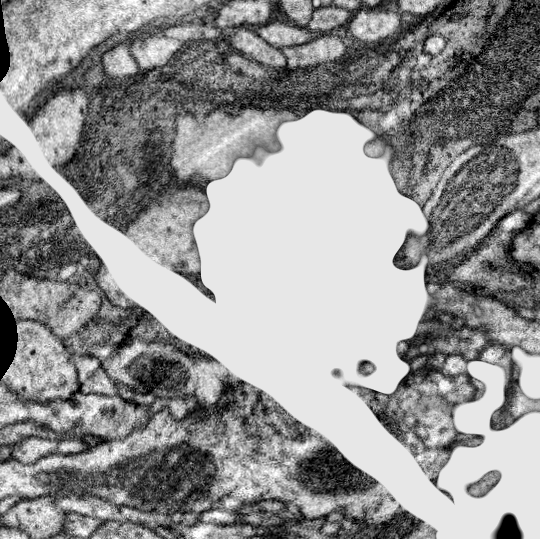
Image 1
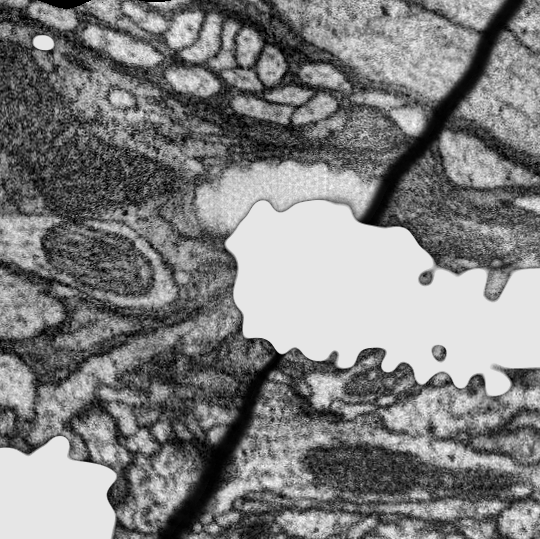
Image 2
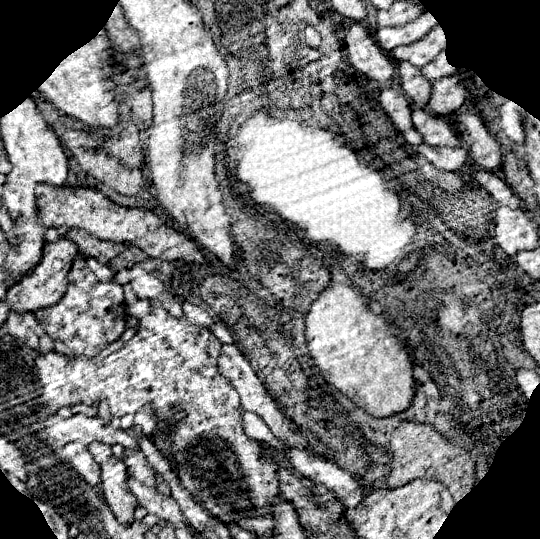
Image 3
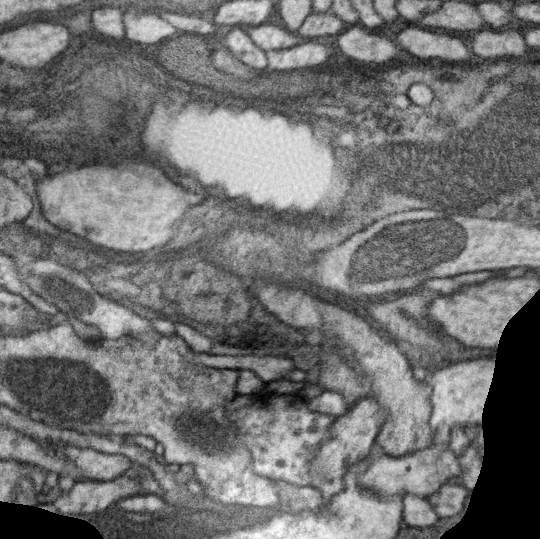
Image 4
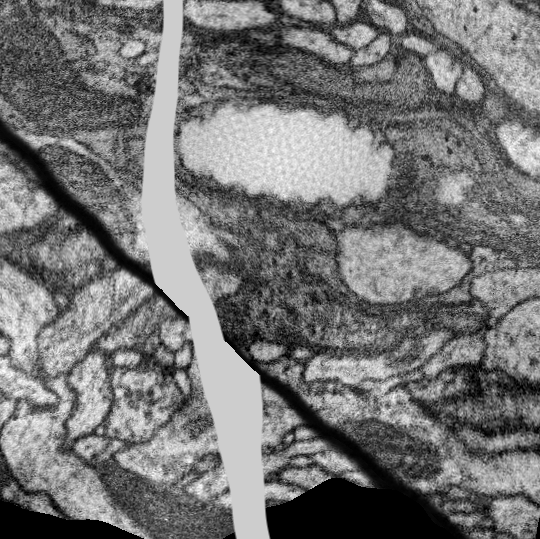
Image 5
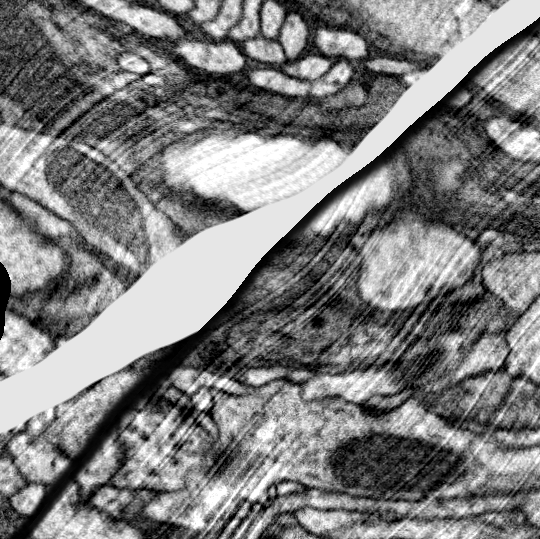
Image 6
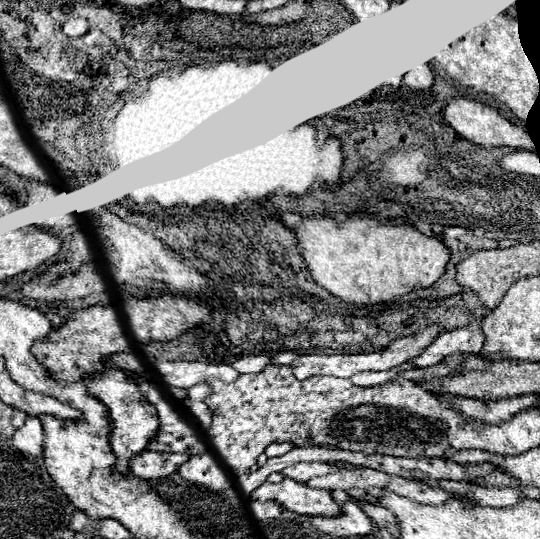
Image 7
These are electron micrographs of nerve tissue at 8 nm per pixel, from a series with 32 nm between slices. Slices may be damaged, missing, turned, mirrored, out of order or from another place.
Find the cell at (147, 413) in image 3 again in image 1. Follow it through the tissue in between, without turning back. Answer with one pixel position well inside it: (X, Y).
(274, 506)

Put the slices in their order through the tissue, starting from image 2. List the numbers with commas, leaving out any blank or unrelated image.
2, 1, 4, 6, 5, 7, 3

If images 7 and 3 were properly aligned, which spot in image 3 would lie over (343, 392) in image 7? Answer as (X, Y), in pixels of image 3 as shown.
(229, 419)

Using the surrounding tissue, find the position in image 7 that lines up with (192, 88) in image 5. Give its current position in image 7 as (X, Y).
(125, 69)

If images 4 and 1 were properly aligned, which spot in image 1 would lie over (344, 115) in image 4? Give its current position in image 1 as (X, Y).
(381, 97)

